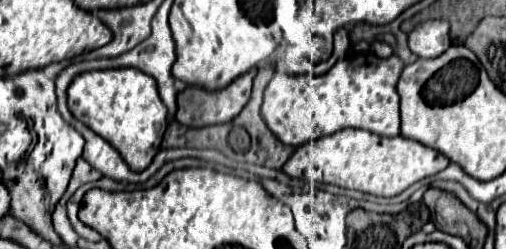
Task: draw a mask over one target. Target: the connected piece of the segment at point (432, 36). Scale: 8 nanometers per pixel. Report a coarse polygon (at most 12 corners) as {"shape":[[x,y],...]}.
{"shape":[[427,20],[409,34],[419,58],[441,56],[451,46],[449,22]]}

